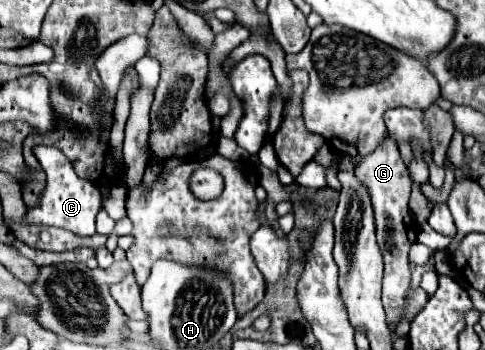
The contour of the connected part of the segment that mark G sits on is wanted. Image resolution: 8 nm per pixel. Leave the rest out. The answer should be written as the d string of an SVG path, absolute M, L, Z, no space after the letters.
M385 133L385 141L381 143L381 149L375 149L365 157L365 161L359 161L355 167L355 175L359 181L369 189L369 197L373 201L373 215L375 215L375 229L377 229L377 245L383 253L385 263L385 277L383 277L383 307L387 311L387 323L395 327L403 319L413 321L417 313L425 307L429 301L429 295L425 291L411 291L411 263L409 263L409 247L415 243L417 235L417 223L413 221L409 213L409 193L411 193L411 181L409 171L405 169L405 163L397 151L397 143Z

